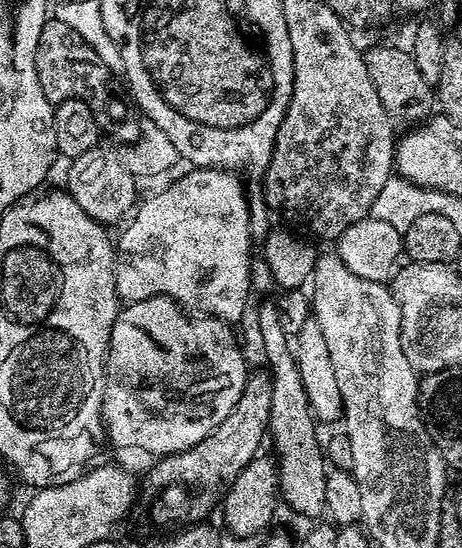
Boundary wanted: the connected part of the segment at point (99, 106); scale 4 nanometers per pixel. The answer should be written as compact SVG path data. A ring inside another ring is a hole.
M49 19L45 27L41 27L41 39L37 39L37 79L41 81L45 99L53 103L76 97L96 111L102 111L108 104L107 117L111 121L119 121L127 113L121 102L111 101L111 70L101 63L97 51L93 51L93 47L89 47L89 43L66 23Z

